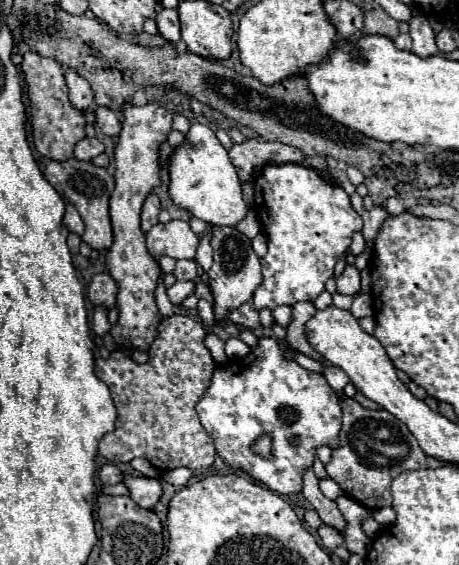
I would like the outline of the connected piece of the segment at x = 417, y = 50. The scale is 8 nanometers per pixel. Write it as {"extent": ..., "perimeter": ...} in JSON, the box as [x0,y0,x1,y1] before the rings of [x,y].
{"extent":[410,16,438,58],"perimeter":[[[414,16],[410,20],[410,38],[412,38],[412,52],[420,58],[428,58],[438,54],[434,42],[434,30],[426,16]]]}

